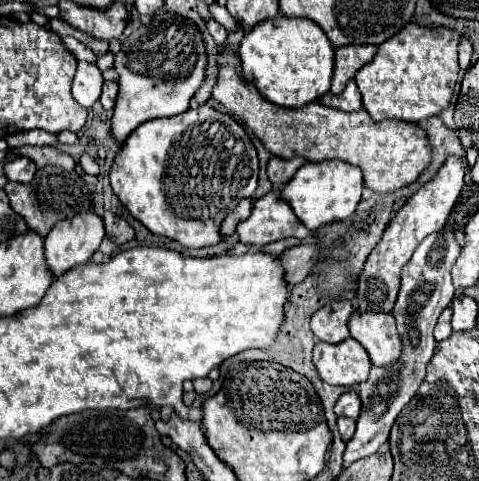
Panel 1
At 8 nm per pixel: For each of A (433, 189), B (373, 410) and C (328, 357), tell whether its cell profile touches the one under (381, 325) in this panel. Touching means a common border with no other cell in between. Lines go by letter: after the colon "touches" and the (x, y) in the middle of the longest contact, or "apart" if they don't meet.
A: touches (373, 310)
B: touches (400, 343)
C: touches (363, 348)

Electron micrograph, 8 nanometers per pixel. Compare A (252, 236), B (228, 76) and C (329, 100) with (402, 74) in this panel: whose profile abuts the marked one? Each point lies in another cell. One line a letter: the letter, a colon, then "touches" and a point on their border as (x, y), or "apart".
A: apart
B: touches (388, 118)
C: touches (359, 92)

